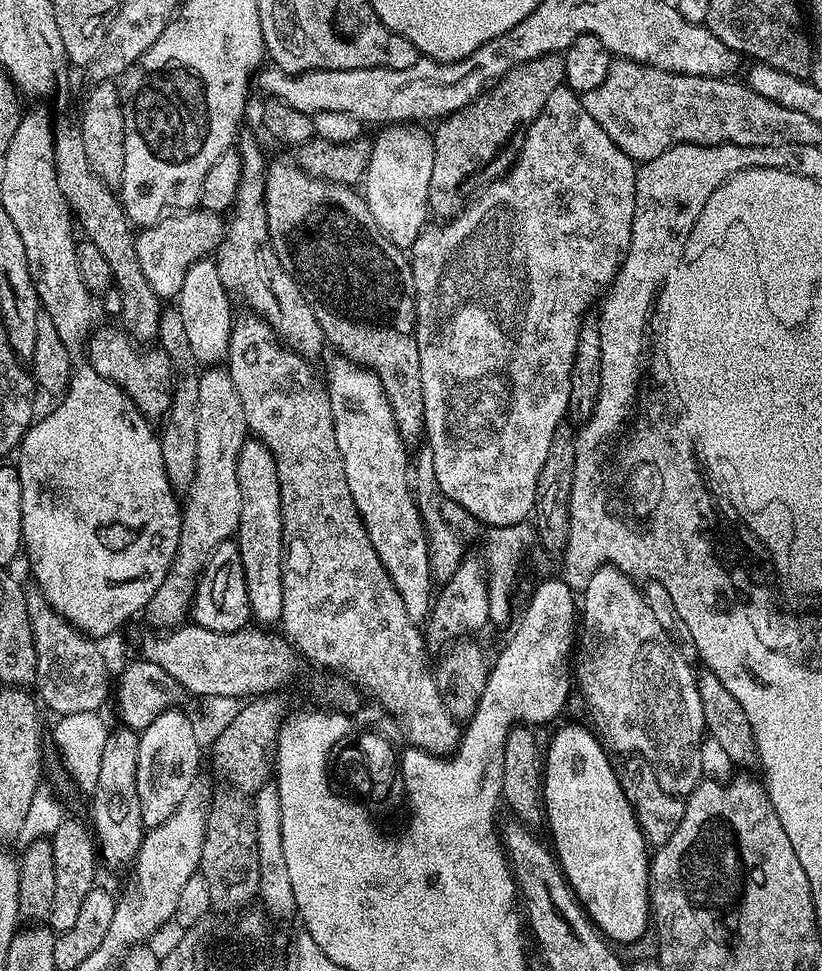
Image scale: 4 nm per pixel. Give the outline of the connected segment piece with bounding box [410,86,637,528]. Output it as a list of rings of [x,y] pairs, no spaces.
[[[561,86],[558,90],[554,90],[554,94],[550,94],[550,98],[546,98],[546,106],[542,110],[542,114],[538,114],[538,118],[530,126],[530,130],[524,139],[524,144],[520,147],[520,154],[516,157],[515,164],[509,168],[508,172],[500,177],[499,180],[485,184],[460,209],[460,213],[451,217],[447,222],[441,223],[444,224],[441,228],[425,227],[411,246],[410,259],[412,261],[412,273],[414,274],[414,290],[416,291],[414,335],[418,342],[418,362],[420,363],[420,373],[422,374],[422,402],[424,403],[426,444],[433,452],[434,474],[437,476],[440,492],[446,494],[446,498],[458,502],[458,506],[462,506],[462,510],[466,510],[481,525],[488,524],[487,526],[492,528],[511,528],[513,524],[525,523],[529,519],[527,516],[533,515],[536,506],[538,474],[542,474],[542,462],[546,462],[546,453],[550,451],[550,442],[554,438],[554,430],[568,414],[570,372],[574,366],[574,356],[578,350],[580,329],[584,326],[585,319],[589,315],[588,307],[595,302],[596,295],[600,291],[603,293],[611,285],[612,281],[616,279],[616,273],[619,272],[620,264],[624,261],[624,256],[627,254],[630,246],[630,234],[632,233],[632,223],[634,222],[634,206],[636,205],[636,169],[637,165],[612,141],[610,134],[606,134],[606,130],[602,130],[602,126],[598,126],[598,122],[594,122],[594,118],[590,118],[590,114],[586,114],[583,99],[567,86]]]

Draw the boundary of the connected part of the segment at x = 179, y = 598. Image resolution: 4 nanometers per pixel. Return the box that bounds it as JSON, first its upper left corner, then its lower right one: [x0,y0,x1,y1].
[146,366,250,630]

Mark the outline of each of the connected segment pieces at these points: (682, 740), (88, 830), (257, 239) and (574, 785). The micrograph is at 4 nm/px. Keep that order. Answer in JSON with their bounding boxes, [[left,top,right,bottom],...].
[[574,566,706,798],[47,818,98,934],[214,135,326,358],[542,724,650,945]]

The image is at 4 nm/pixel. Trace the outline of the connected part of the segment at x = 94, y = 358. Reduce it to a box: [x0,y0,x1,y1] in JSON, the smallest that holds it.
[86,328,174,422]

